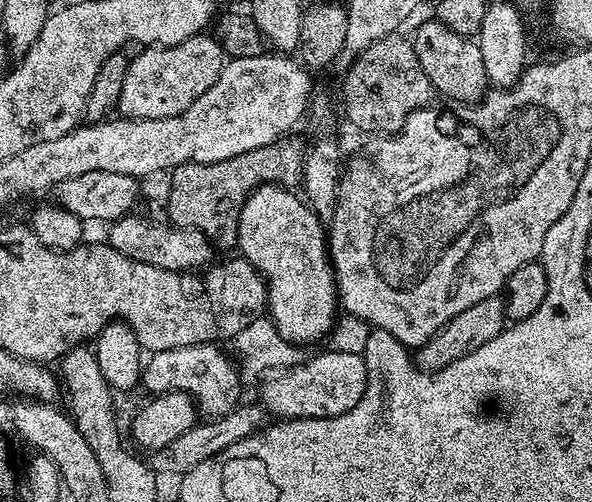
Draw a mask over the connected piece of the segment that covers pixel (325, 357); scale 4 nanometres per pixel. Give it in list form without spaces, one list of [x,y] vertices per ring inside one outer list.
[[[324,349],[324,354],[319,354],[316,358],[300,361],[297,366],[289,366],[286,370],[272,373],[264,377],[263,399],[261,405],[268,415],[279,420],[289,418],[332,418],[341,416],[349,412],[361,400],[361,396],[367,387],[367,366],[363,363],[362,354],[350,354],[349,352],[337,352],[336,350]]]

